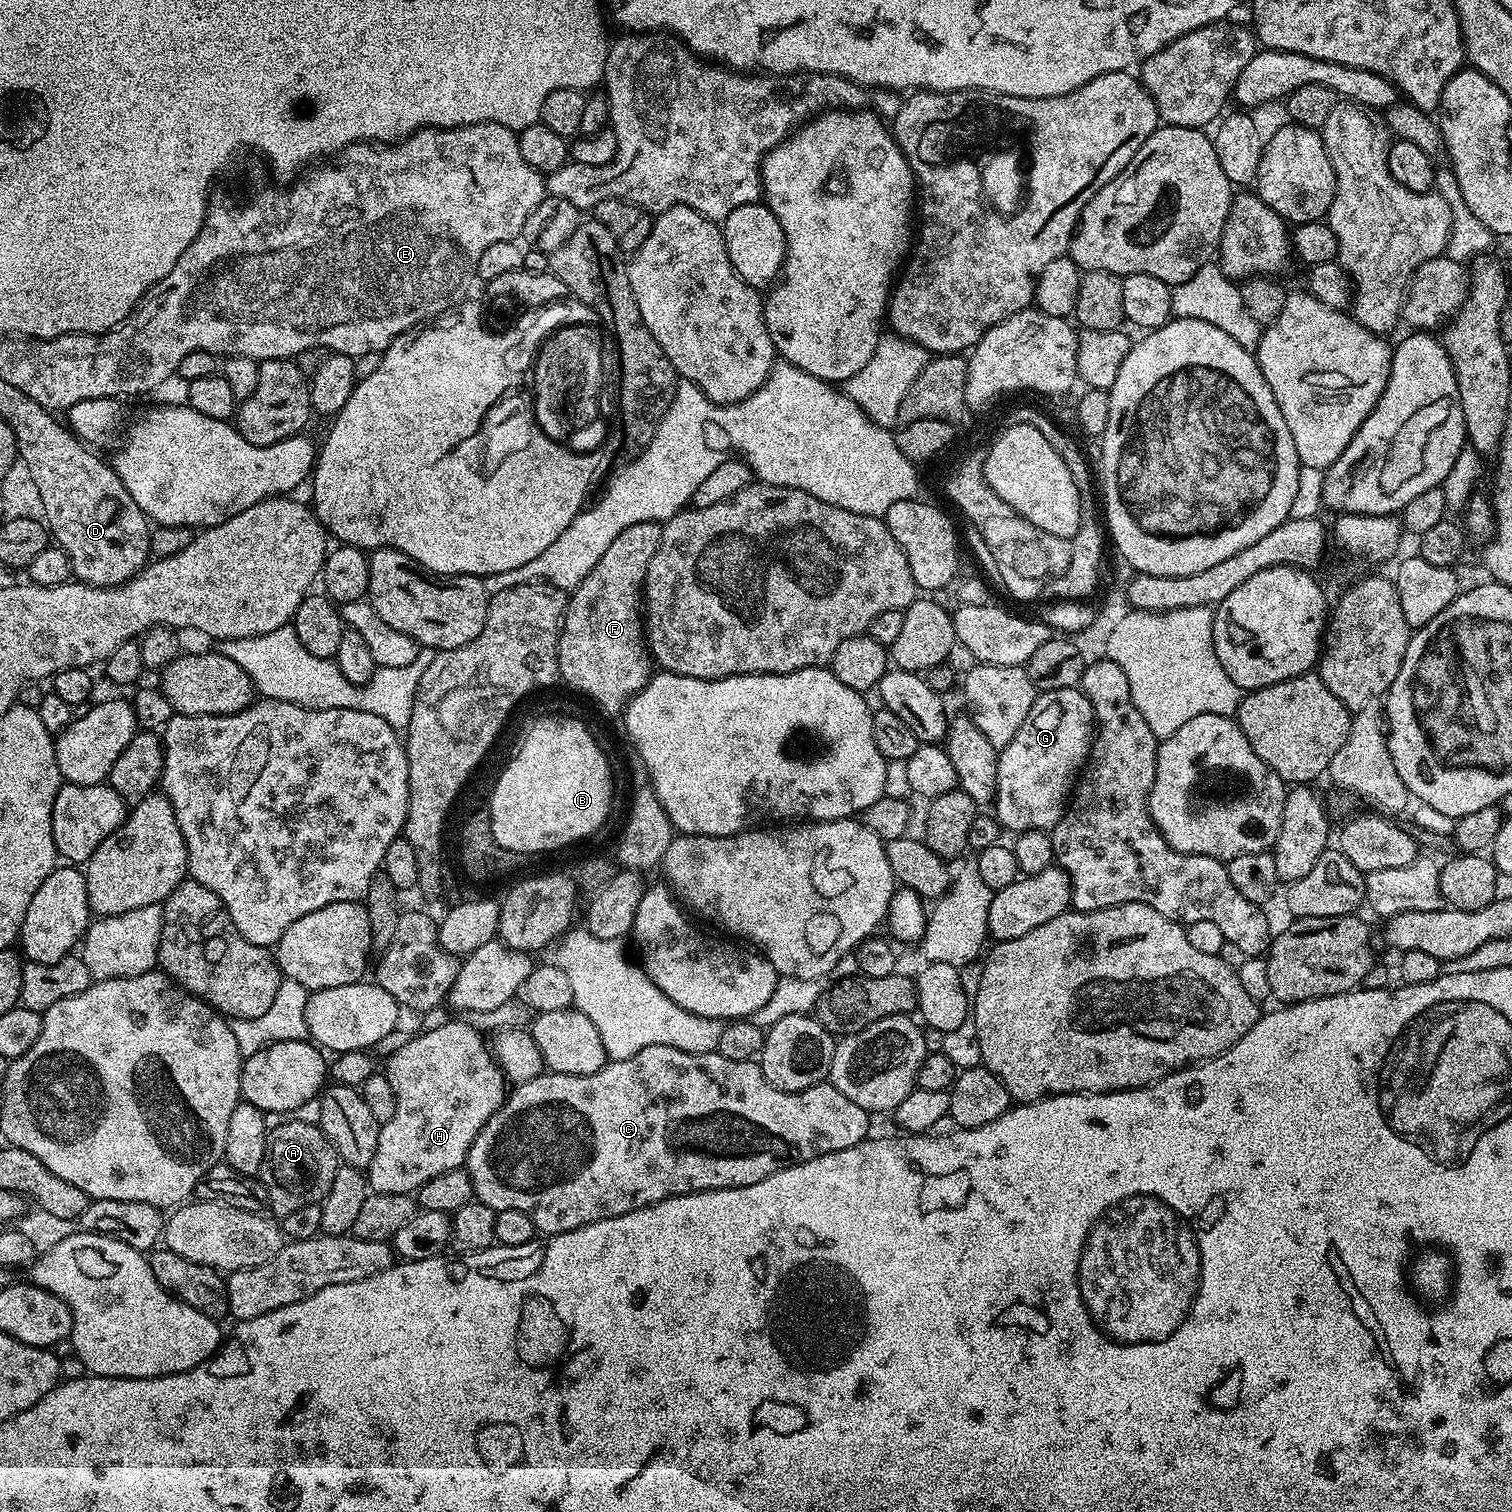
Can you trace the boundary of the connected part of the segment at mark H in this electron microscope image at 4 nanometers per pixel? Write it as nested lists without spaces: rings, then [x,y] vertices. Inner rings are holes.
[[[456,1019],[460,1020],[448,1020],[445,1024],[440,1024],[437,1028],[432,1028],[429,1032],[424,1032],[421,1036],[416,1036],[413,1040],[406,1041],[401,1048],[393,1050],[392,1057],[388,1060],[386,1075],[390,1086],[394,1086],[394,1098],[398,1098],[398,1110],[394,1114],[394,1118],[390,1118],[390,1122],[380,1125],[378,1150],[374,1150],[374,1158],[370,1162],[368,1169],[366,1169],[368,1186],[372,1192],[381,1192],[382,1194],[415,1194],[423,1184],[430,1182],[430,1178],[434,1178],[438,1174],[446,1174],[446,1170],[454,1170],[461,1167],[467,1161],[470,1146],[474,1142],[474,1138],[478,1138],[482,1126],[486,1126],[486,1122],[490,1122],[492,1115],[504,1105],[506,1095],[504,1071],[498,1067],[496,1059],[492,1057],[492,1050],[486,1043],[486,1036],[484,1040],[483,1034],[474,1025],[467,1024],[464,1021],[467,1019]]]

